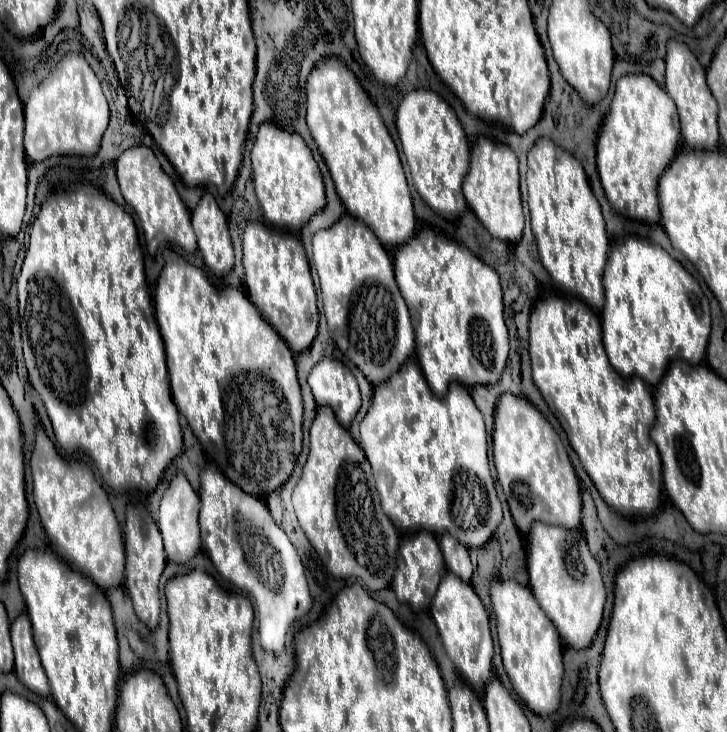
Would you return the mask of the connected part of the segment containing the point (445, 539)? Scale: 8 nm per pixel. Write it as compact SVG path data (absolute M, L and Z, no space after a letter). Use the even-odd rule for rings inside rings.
M443 534L439 540L447 570L455 572L461 580L469 582L471 574L473 574L473 566L469 560L469 550L467 546L463 546L459 540L455 540L451 534Z

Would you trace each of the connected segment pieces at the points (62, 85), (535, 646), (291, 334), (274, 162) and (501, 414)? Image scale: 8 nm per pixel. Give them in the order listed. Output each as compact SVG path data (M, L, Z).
M79 52L65 54L55 70L31 90L25 102L25 154L39 162L49 156L95 154L109 124L109 106L89 62Z
M495 580L491 584L491 602L493 602L495 616L497 616L497 636L501 644L503 664L505 664L505 670L509 674L509 680L517 696L539 716L553 714L559 708L559 698L561 698L559 690L561 690L561 680L563 680L563 660L561 660L563 644L559 638L559 632L555 630L551 620L547 620L547 616L539 612L539 604L535 604L531 590L515 580Z
M239 218L239 230L245 282L251 302L259 308L261 316L279 332L279 336L287 340L293 352L307 350L317 336L319 312L315 304L315 286L311 280L307 254L301 240L291 232L275 230L271 226L267 228L261 222L251 224L243 218Z
M263 122L251 150L251 160L255 194L269 224L299 230L317 210L325 206L325 186L321 172L311 150L299 134L281 130L271 122Z
M515 394L499 396L495 406L493 460L513 520L523 534L529 532L533 520L541 520L545 524L563 524L565 528L579 528L579 480L559 434L529 400L519 398Z

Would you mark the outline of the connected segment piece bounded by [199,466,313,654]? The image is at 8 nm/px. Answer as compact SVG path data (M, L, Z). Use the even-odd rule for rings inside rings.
M215 466L201 470L199 498L203 548L211 556L217 572L253 598L259 618L261 646L267 652L281 654L289 626L305 616L313 606L305 570L291 540L271 520L271 514L263 502L231 484L231 480L227 480Z

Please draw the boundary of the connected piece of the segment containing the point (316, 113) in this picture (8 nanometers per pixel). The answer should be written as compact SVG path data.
M335 56L321 60L307 78L307 126L331 172L337 194L351 216L363 220L387 248L405 244L415 232L415 212L399 150L369 94Z

